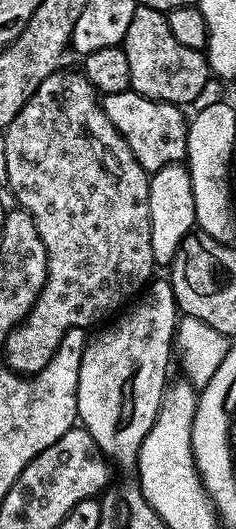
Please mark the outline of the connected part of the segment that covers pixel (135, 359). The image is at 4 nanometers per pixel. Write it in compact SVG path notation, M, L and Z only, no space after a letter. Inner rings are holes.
M168 278L153 279L147 285L147 291L148 297L141 304L133 303L120 314L125 316L117 315L111 323L87 339L79 364L77 417L82 419L82 427L88 431L90 438L98 442L102 454L117 469L132 470L136 467L142 442L146 434L150 434L150 426L154 426L164 400L169 379L168 356L170 360L174 352L178 309L172 281ZM88 404L104 404L104 416L86 417Z

